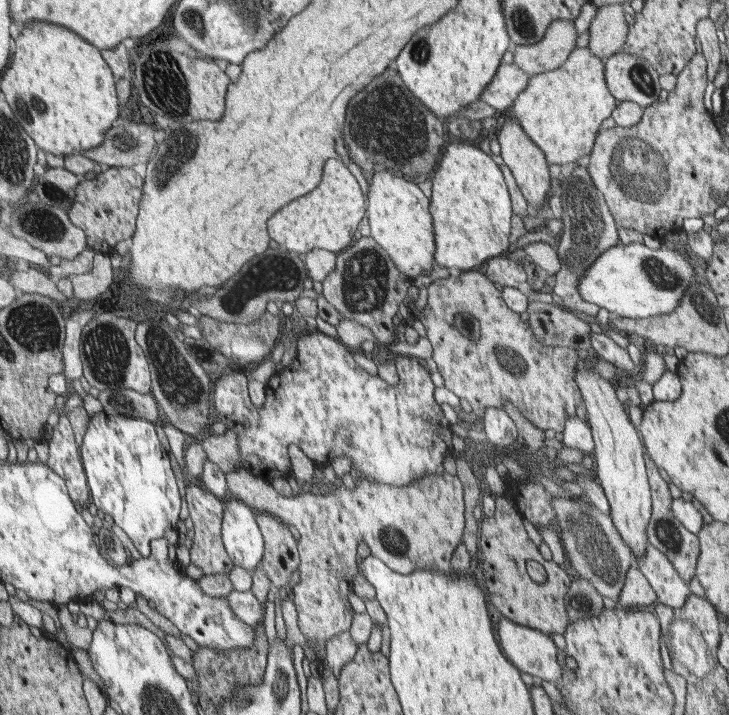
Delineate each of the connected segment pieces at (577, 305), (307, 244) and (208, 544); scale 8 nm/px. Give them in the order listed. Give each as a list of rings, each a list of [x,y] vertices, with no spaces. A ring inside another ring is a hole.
[[[579,163],[572,170],[572,174],[562,180],[564,191],[561,193],[563,232],[556,246],[556,253],[561,262],[561,269],[555,274],[556,283],[553,292],[562,298],[565,306],[568,306],[576,314],[593,318],[598,314],[600,307],[593,302],[582,298],[577,286],[579,280],[586,275],[586,269],[610,247],[620,244],[618,227],[609,211],[609,206],[603,194],[595,187],[594,181],[588,176],[585,163]]]
[[[328,160],[328,176],[324,184],[312,191],[312,196],[302,196],[296,204],[288,204],[284,212],[272,216],[272,236],[284,251],[296,251],[302,255],[316,249],[326,249],[335,253],[344,251],[352,245],[354,232],[358,230],[360,220],[364,218],[364,194],[358,180],[350,174],[341,160]]]
[[[199,482],[186,485],[186,500],[188,500],[189,517],[194,522],[194,537],[189,544],[191,563],[202,569],[204,575],[229,574],[235,568],[233,560],[225,549],[222,538],[223,510],[225,500],[219,499]]]

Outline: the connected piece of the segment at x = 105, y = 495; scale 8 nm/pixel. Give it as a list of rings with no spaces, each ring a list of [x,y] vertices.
[[[104,411],[90,417],[82,444],[93,504],[112,516],[144,558],[151,555],[156,539],[166,539],[169,559],[177,560],[175,525],[180,520],[180,490],[168,452],[158,442],[154,423],[144,418],[112,416]]]

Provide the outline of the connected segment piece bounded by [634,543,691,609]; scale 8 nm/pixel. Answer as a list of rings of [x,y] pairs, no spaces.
[[[650,543],[647,544],[643,557],[634,558],[634,565],[644,574],[650,587],[654,590],[660,604],[673,609],[681,609],[691,595],[670,559]]]

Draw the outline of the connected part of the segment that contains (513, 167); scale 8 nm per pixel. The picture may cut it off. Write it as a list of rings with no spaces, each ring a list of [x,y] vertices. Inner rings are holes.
[[[508,118],[504,122],[504,126],[502,126],[496,140],[500,143],[502,150],[500,159],[511,170],[515,181],[530,206],[538,208],[545,201],[544,198],[550,195],[548,192],[550,190],[550,174],[548,174],[547,156],[544,156],[542,149],[526,136],[522,126],[512,118]]]

